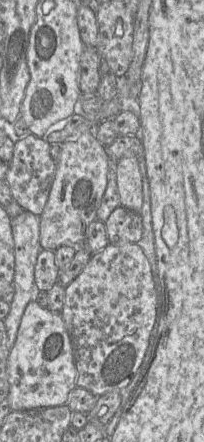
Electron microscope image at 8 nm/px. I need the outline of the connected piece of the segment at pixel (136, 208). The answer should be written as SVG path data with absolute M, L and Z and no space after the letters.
M124 156L114 164L120 205L140 215L143 192L138 158Z

